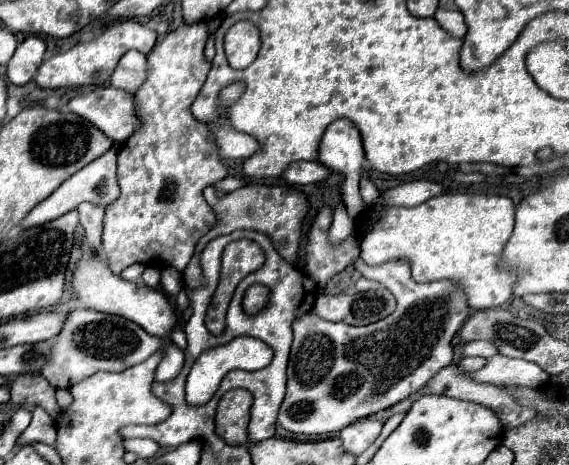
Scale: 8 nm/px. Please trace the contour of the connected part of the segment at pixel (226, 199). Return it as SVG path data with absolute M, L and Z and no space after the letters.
M208 186L204 190L204 198L208 202L208 206L212 206L214 214L216 214L216 226L200 238L200 242L196 244L194 256L190 260L190 264L186 266L186 270L182 272L184 284L194 288L202 284L202 272L200 272L200 252L202 248L224 234L230 234L234 230L258 230L262 234L266 234L276 252L288 262L288 264L296 264L298 260L298 244L300 244L300 232L302 232L302 218L306 216L306 196L298 190L286 188L286 186L242 186L234 192L228 192L224 196L218 196L216 190L212 186Z

